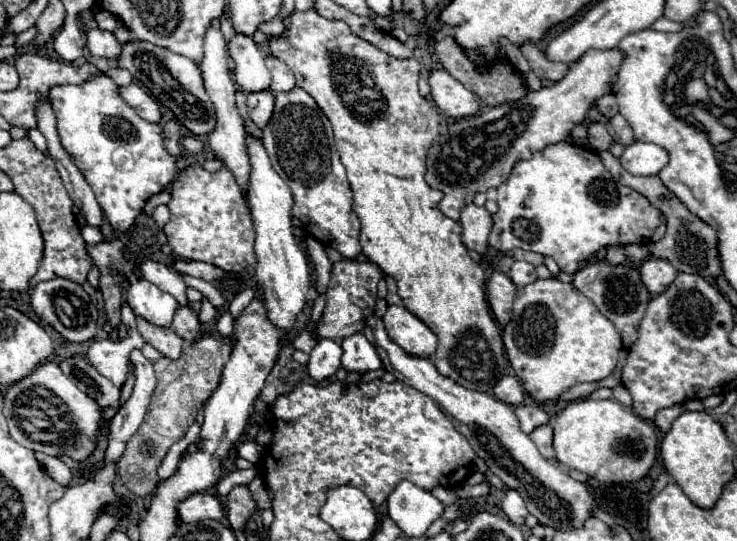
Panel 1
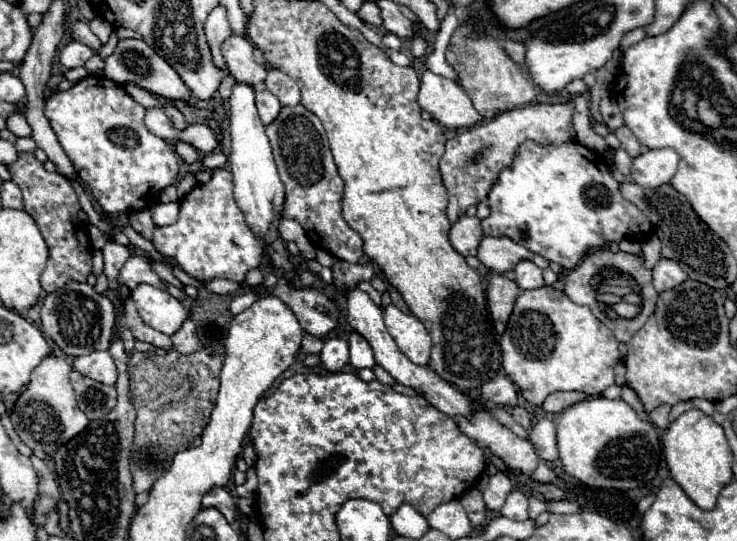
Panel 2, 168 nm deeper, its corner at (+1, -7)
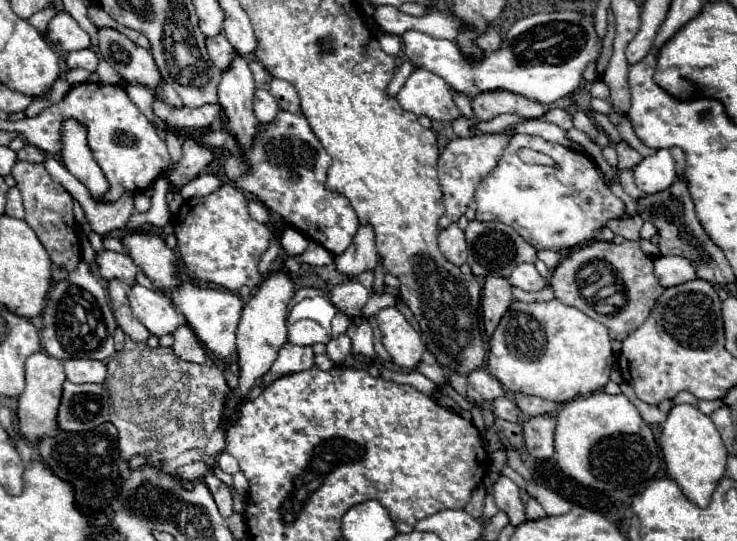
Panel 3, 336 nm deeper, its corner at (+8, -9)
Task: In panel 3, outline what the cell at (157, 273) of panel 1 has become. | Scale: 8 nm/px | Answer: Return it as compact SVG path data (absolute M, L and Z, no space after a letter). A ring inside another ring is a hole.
M102 250L96 256L96 264L100 270L100 276L104 280L112 280L118 278L128 286L136 284L136 274L138 274L138 266L132 262L132 258L118 254L118 252L110 252L110 250Z

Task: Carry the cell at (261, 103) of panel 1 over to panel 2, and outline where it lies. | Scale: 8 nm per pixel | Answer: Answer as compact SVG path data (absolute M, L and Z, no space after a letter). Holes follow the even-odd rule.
M259 90L257 92L257 110L259 110L261 122L267 126L267 124L271 124L277 118L277 114L281 110L281 102L269 90Z

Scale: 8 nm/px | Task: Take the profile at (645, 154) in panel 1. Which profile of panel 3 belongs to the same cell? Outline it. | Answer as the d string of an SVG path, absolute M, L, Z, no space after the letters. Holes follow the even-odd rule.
M660 148L656 154L642 158L640 164L636 164L634 182L644 194L654 194L666 190L676 180L676 168L674 158L670 156L670 150Z

